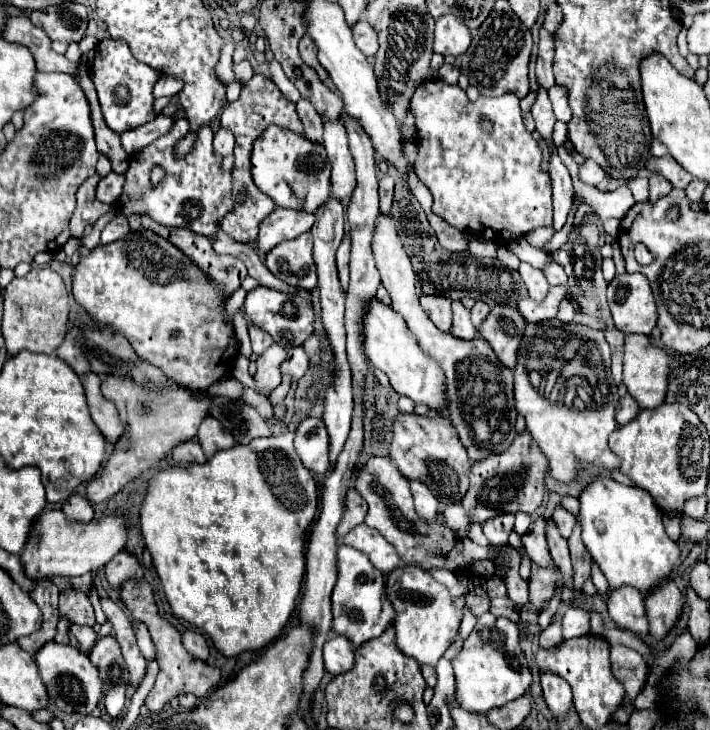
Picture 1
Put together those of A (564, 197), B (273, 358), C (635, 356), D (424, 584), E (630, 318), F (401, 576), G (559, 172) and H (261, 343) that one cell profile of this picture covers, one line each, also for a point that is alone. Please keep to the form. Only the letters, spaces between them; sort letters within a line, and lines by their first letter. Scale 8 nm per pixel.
A G
B
C
D F
E
H

